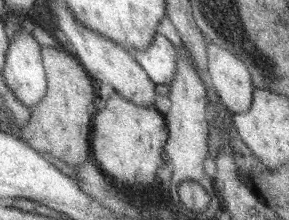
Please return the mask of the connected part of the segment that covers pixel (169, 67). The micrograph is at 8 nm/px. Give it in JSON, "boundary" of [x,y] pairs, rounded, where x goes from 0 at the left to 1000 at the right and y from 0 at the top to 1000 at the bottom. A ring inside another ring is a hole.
{"boundary":[[[536,159],[516,214],[453,241],[467,277],[509,327],[516,359],[550,386],[585,386],[612,300],[612,214],[564,159]]]}

